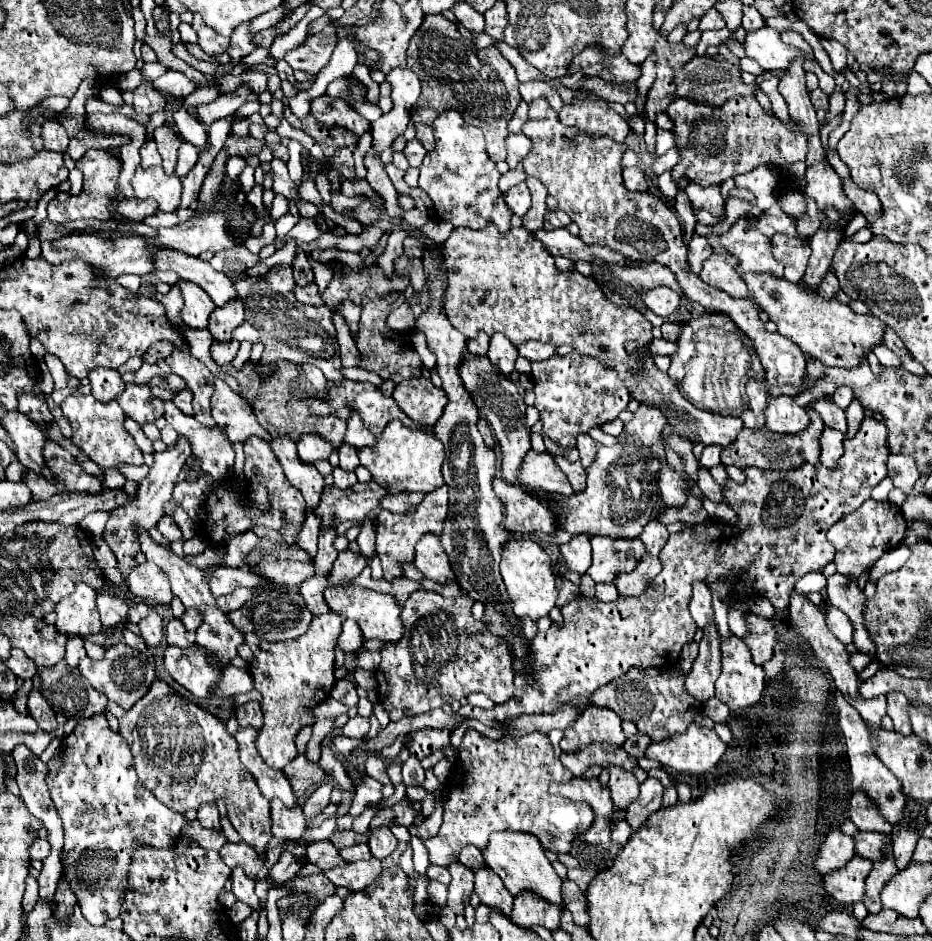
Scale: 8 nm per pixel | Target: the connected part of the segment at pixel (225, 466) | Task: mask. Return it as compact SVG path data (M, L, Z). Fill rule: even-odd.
M163 400L165 420L179 432L187 434L191 440L191 450L201 458L201 470L211 474L215 480L225 480L233 470L235 452L231 442L223 436L221 428L207 428L193 420L193 416L183 414L171 400Z

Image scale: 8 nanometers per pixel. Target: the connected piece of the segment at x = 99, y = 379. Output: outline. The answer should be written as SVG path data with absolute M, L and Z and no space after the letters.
M93 368L89 372L89 382L91 382L91 392L97 400L101 402L109 402L109 400L115 400L123 388L125 388L125 382L121 380L121 374L117 370L109 370L109 368Z

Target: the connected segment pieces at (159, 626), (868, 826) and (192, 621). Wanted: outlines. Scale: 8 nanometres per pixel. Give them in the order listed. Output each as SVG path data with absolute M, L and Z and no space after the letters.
M151 610L141 622L139 622L139 630L141 630L141 638L149 644L149 646L159 646L165 632L163 632L163 618L159 616L159 612Z
M861 788L855 791L849 801L850 820L865 832L885 832L891 834L893 832L893 824L887 822L887 818L881 816L879 808L875 806L874 801L867 796L867 792L863 792Z
M187 608L187 610L185 610L185 614L181 616L181 622L183 622L183 626L185 626L187 630L195 630L195 628L201 624L201 616L199 616L199 612L197 612L197 610Z

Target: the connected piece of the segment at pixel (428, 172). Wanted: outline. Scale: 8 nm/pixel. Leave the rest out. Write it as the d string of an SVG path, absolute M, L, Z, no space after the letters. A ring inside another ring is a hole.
M457 110L443 112L433 122L437 148L429 152L421 164L419 188L431 198L433 212L437 218L457 226L467 226L473 230L485 228L489 224L497 226L499 232L509 232L511 210L499 192L499 178L495 162L485 152L485 138L477 126L471 126L463 120Z

